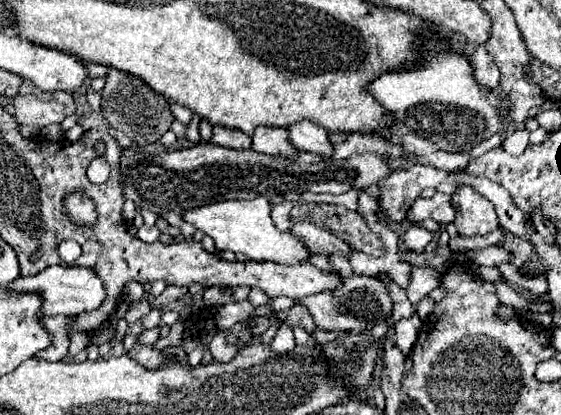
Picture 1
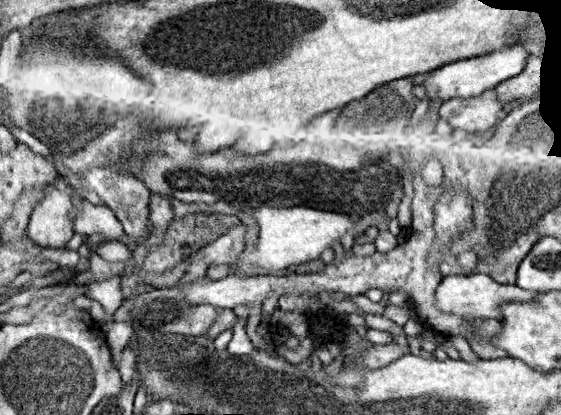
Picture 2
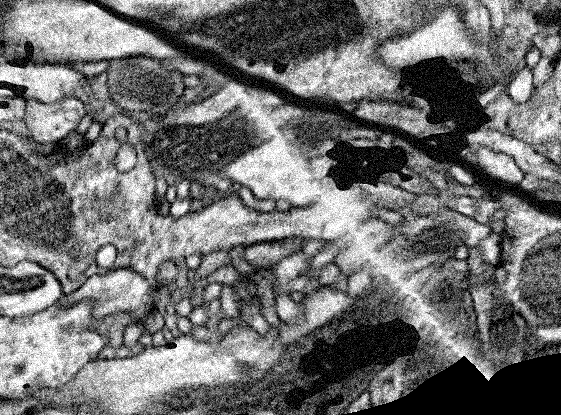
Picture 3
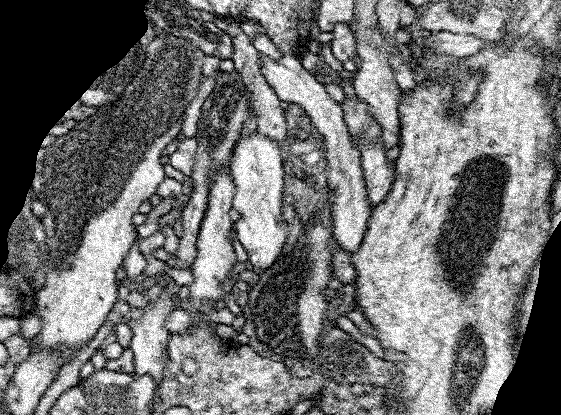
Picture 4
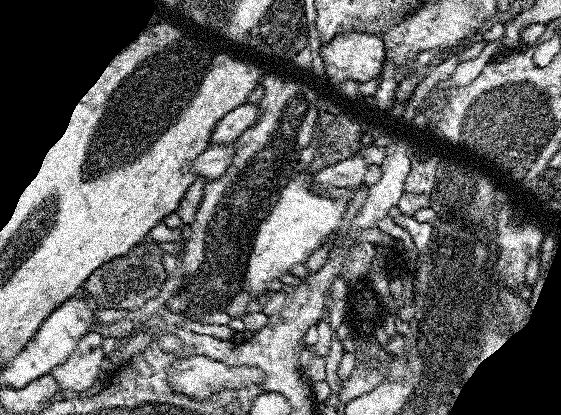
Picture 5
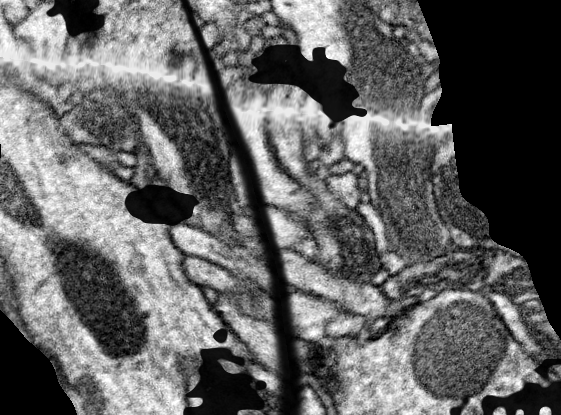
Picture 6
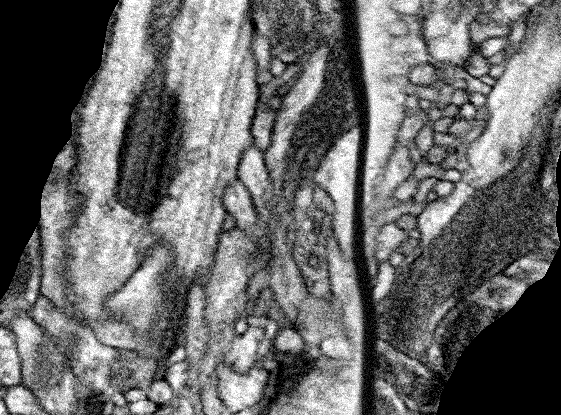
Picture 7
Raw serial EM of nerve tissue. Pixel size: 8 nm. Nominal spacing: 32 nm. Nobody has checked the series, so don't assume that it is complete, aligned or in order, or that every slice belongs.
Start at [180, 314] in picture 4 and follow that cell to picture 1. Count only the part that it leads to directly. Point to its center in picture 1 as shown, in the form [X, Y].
[131, 293]

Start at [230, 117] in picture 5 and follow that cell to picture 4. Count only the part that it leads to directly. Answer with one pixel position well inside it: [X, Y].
[365, 129]

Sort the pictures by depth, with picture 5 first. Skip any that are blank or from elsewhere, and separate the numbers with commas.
5, 2, 1, 3, 7, 6, 4

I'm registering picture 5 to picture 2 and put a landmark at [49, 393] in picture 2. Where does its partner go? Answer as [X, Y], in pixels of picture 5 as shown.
[513, 134]

